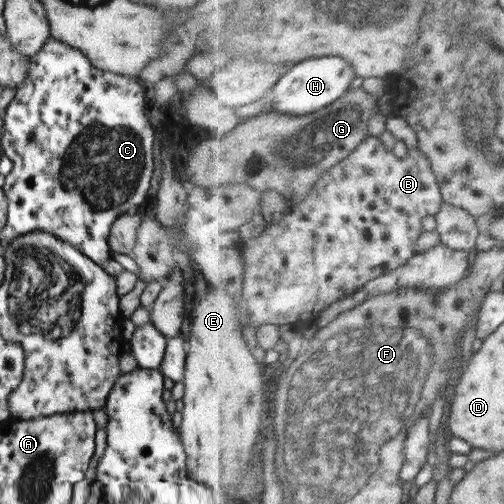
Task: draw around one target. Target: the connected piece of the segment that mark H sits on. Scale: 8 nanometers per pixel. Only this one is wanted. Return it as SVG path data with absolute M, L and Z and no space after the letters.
M341 56L315 57L288 70L273 86L273 110L280 114L311 114L339 101L356 77L355 68Z

